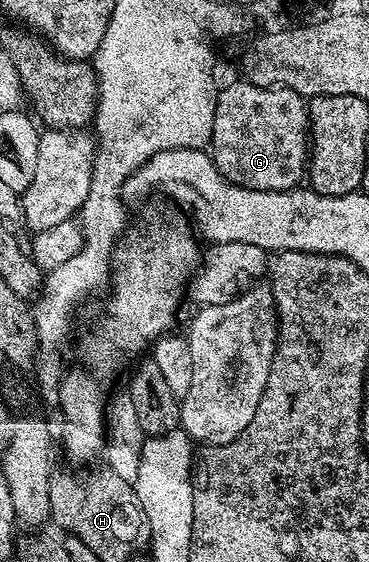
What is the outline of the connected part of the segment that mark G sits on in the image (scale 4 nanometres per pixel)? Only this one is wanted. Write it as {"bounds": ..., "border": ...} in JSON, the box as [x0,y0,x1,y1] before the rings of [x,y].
{"bounds":[211,80,311,192],"border":[[[247,80],[222,85],[217,91],[211,157],[221,173],[232,186],[251,190],[283,192],[295,190],[302,185],[307,174],[307,159],[311,153],[309,133],[309,107],[299,92],[286,86],[256,86]]]}

